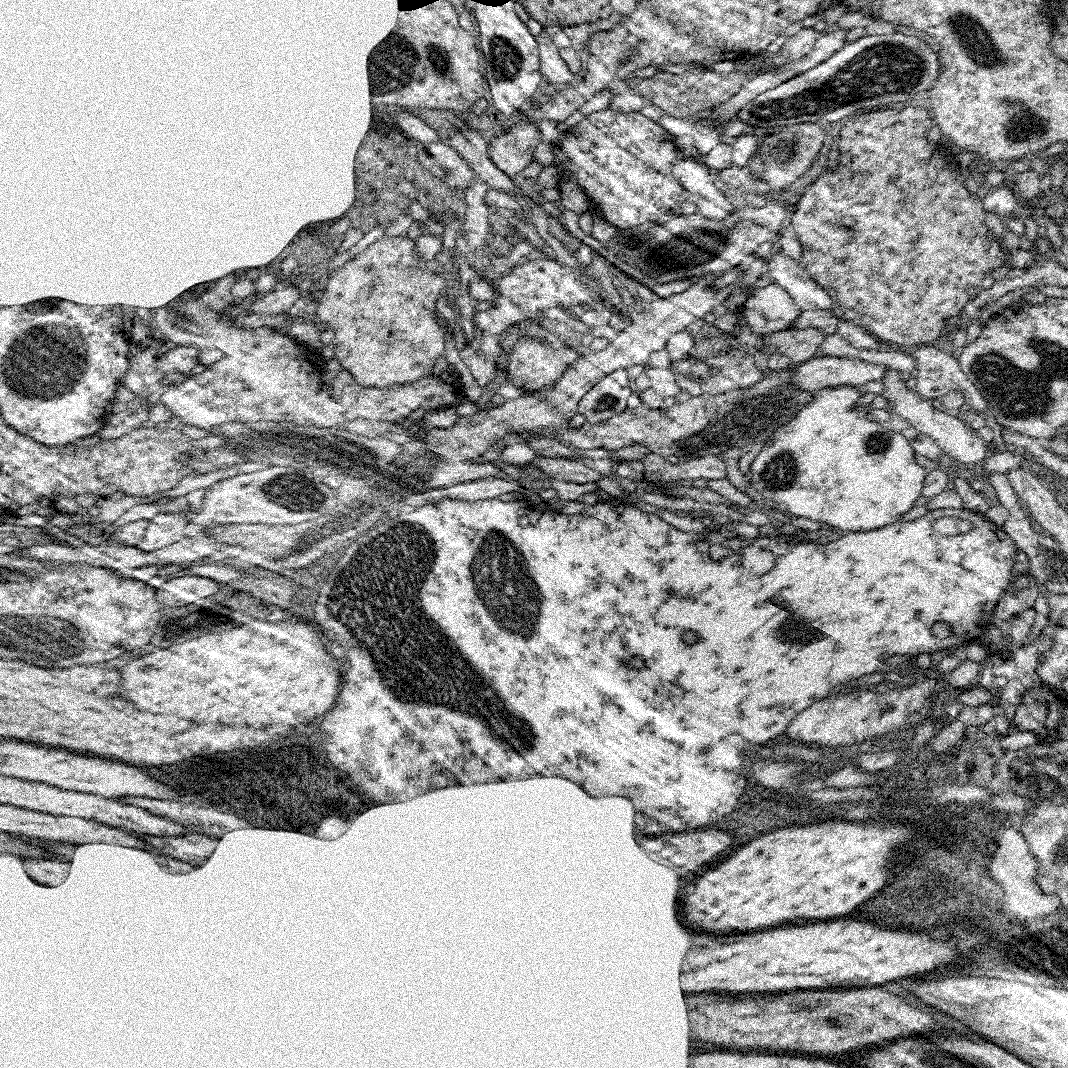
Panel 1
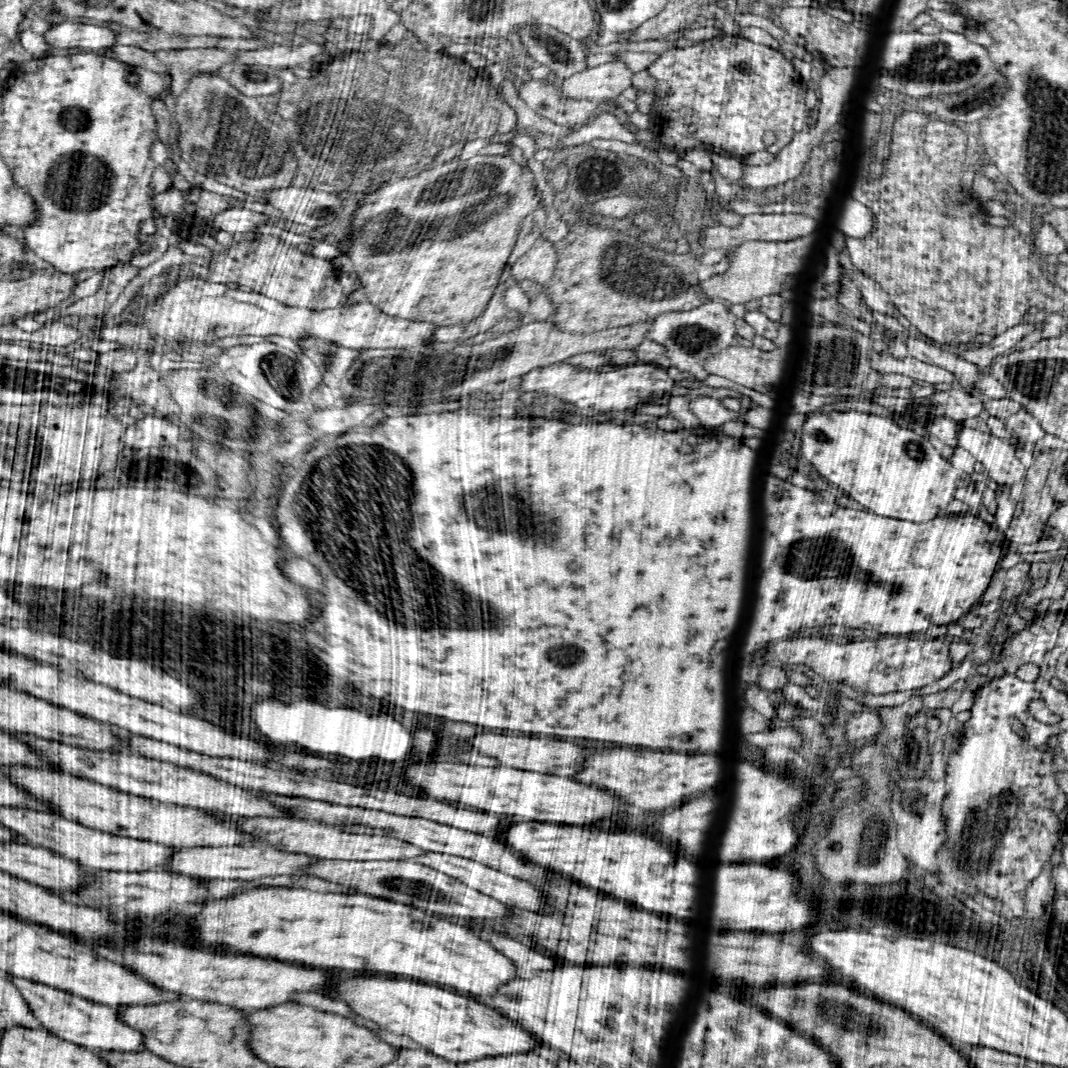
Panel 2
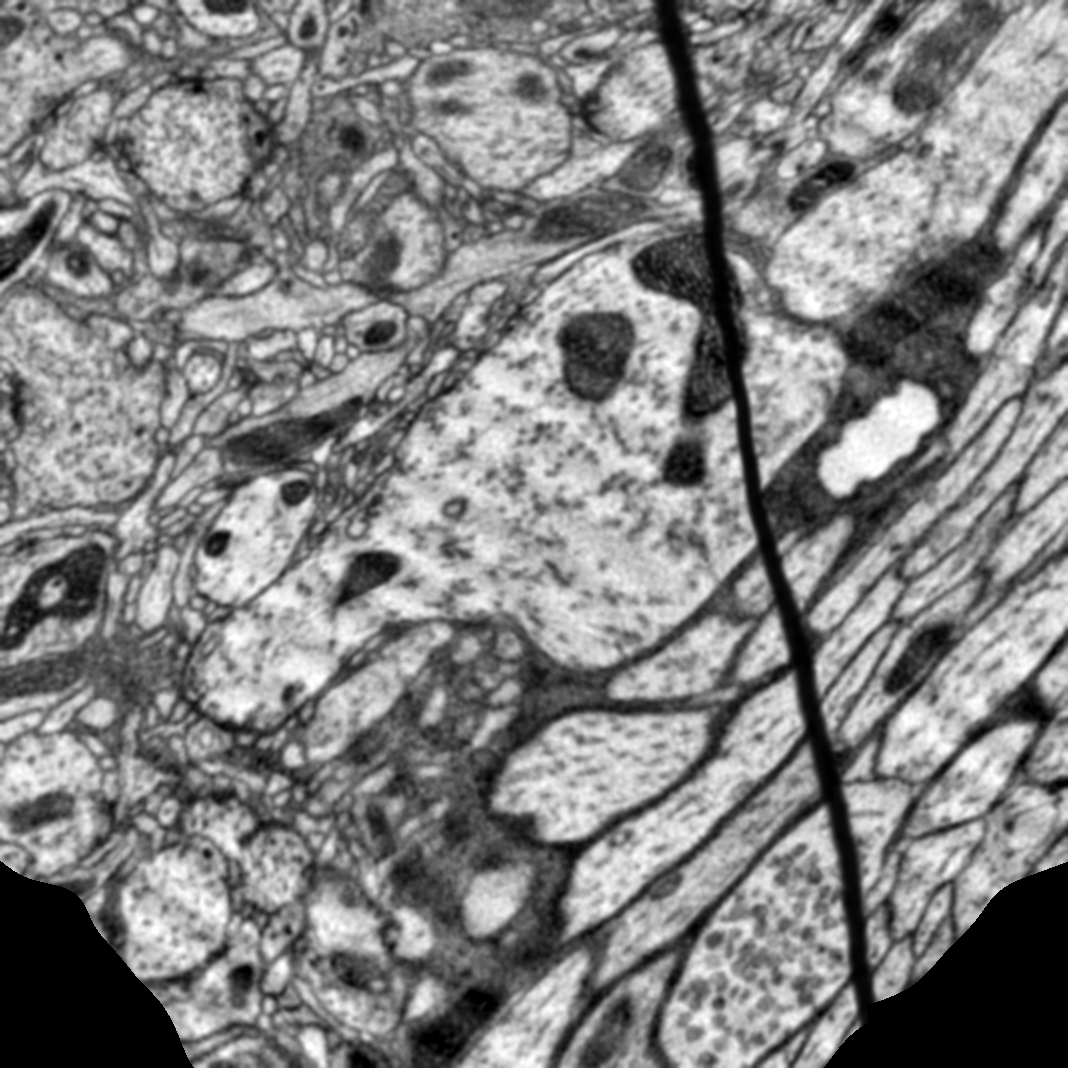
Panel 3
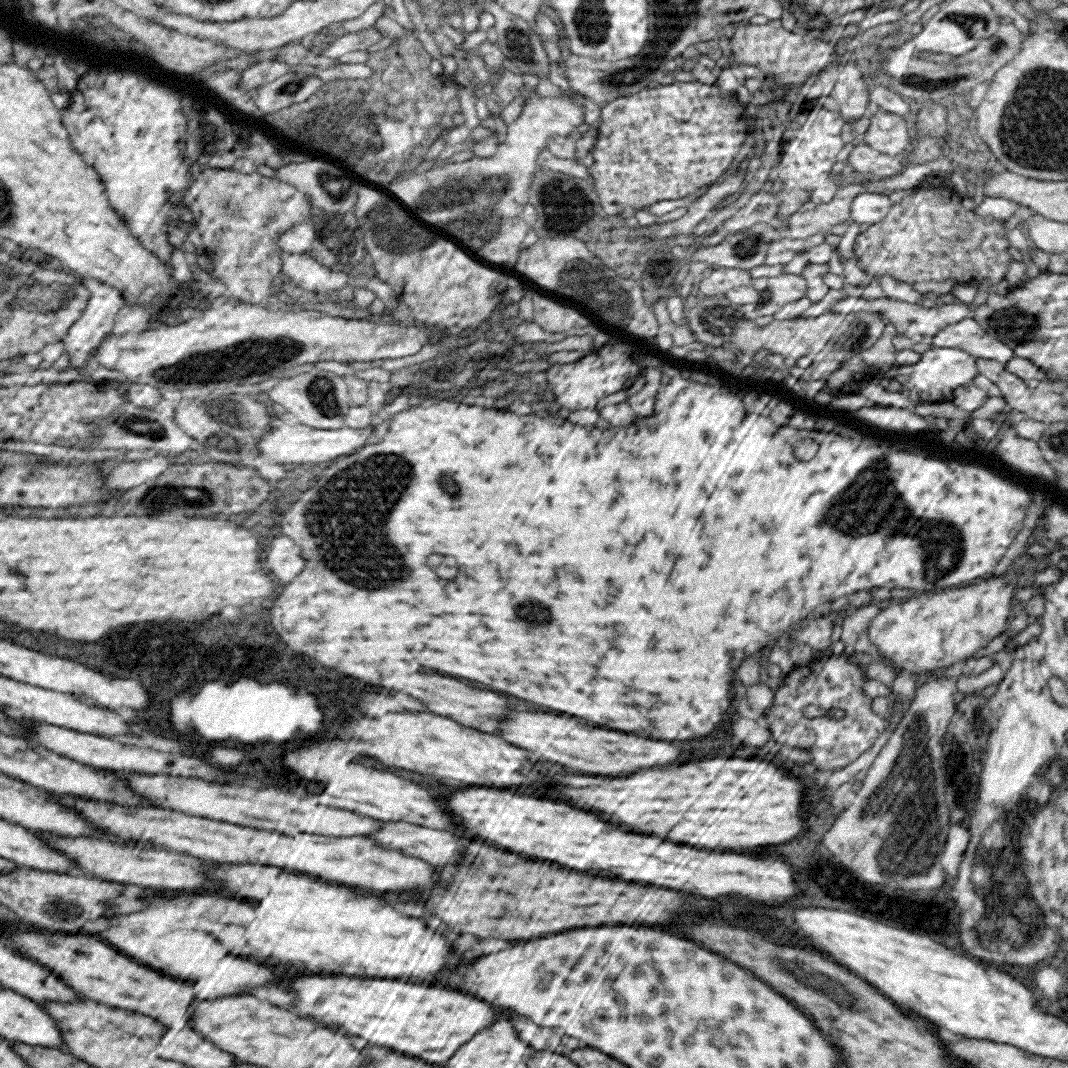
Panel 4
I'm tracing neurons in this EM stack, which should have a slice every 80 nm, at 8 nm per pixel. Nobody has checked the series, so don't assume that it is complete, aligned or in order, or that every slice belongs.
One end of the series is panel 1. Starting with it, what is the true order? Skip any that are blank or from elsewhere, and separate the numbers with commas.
1, 3, 2, 4

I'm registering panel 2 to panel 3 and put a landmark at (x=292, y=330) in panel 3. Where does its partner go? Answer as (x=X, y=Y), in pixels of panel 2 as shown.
(x=779, y=290)

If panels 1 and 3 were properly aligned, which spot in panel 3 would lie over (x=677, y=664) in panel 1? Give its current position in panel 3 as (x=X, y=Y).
(x=481, y=518)

